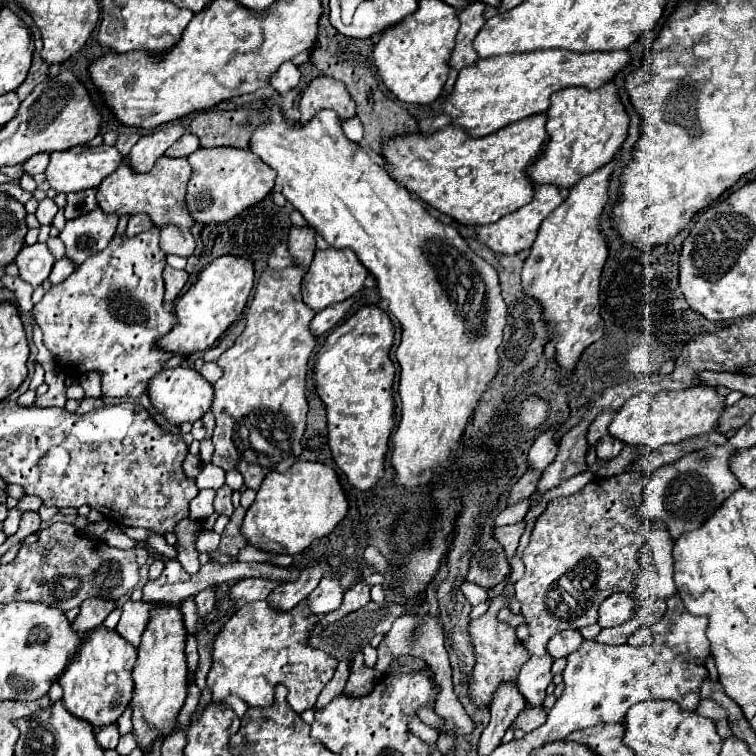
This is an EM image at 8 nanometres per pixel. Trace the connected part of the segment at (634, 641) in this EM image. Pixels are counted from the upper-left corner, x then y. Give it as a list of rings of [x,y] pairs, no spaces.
[[[639,627],[639,629],[627,639],[627,643],[629,643],[629,645],[643,645],[643,643],[647,643],[647,639],[651,639],[649,627]]]

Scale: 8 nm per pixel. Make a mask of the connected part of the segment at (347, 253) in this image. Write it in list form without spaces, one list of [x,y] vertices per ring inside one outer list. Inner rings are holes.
[[[329,247],[325,251],[317,251],[313,263],[307,269],[307,275],[303,277],[303,285],[301,285],[303,303],[313,311],[321,311],[333,303],[345,301],[363,289],[363,281],[367,275],[369,271],[359,263],[359,259],[351,249]]]

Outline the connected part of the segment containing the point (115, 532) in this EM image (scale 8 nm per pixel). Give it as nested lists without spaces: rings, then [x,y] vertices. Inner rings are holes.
[[[113,527],[109,531],[103,533],[103,541],[111,547],[119,547],[119,549],[135,549],[135,547],[145,547],[143,541],[133,541],[129,539],[119,527]]]

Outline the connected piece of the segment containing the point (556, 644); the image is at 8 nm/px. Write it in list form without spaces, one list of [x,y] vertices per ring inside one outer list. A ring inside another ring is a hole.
[[[567,629],[567,631],[559,631],[557,635],[553,635],[547,643],[547,653],[553,659],[561,659],[561,657],[569,657],[571,653],[575,653],[583,643],[583,637],[579,631],[575,629]]]

